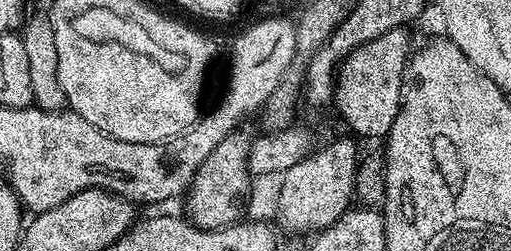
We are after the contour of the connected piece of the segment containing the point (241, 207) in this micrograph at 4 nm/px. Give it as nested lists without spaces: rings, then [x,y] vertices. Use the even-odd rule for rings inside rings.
[[[225,137],[225,141],[221,141],[221,145],[217,145],[217,149],[209,153],[209,157],[205,157],[201,169],[197,169],[191,186],[185,192],[186,218],[203,229],[221,229],[240,222],[246,216],[243,214],[246,213],[247,202],[251,199],[253,182],[247,164],[250,148],[247,143],[239,143],[239,139]]]

